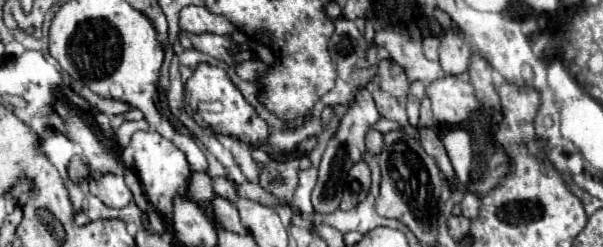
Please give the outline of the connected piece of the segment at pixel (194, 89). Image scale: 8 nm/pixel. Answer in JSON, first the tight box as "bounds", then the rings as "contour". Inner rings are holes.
{"bounds":[184,64,270,144],"contour":[[[198,64],[192,76],[184,84],[184,104],[186,112],[196,120],[196,124],[214,130],[216,134],[238,138],[244,144],[264,144],[270,134],[270,126],[258,116],[258,112],[246,102],[242,92],[230,82],[228,74],[222,68],[210,64]],[[220,100],[224,104],[222,112],[198,112],[198,102],[212,102]]]}

